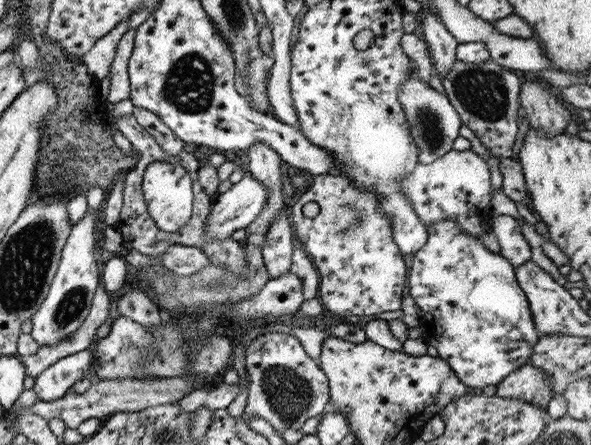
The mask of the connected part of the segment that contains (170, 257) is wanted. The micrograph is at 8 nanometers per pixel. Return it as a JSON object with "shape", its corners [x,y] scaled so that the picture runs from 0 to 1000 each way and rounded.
{"shape":[[[291,546],[274,573],[272,591],[306,622],[323,622],[355,591],[342,560],[306,546]]]}

